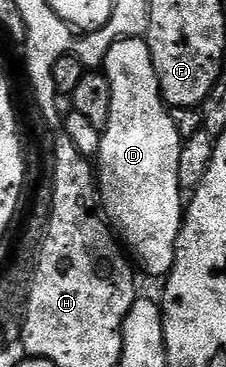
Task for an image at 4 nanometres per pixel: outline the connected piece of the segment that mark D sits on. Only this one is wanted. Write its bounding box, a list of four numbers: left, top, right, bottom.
[95,37,183,279]

